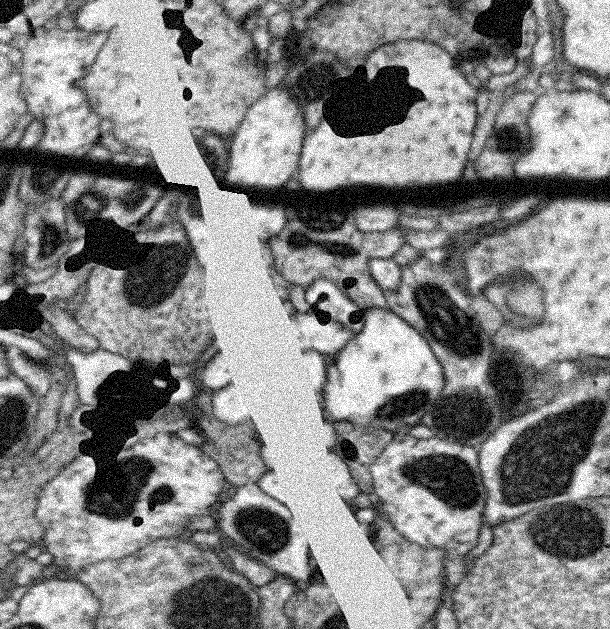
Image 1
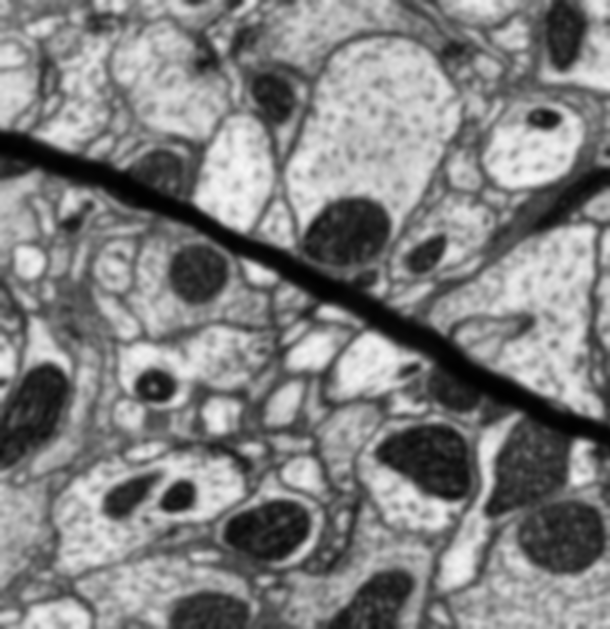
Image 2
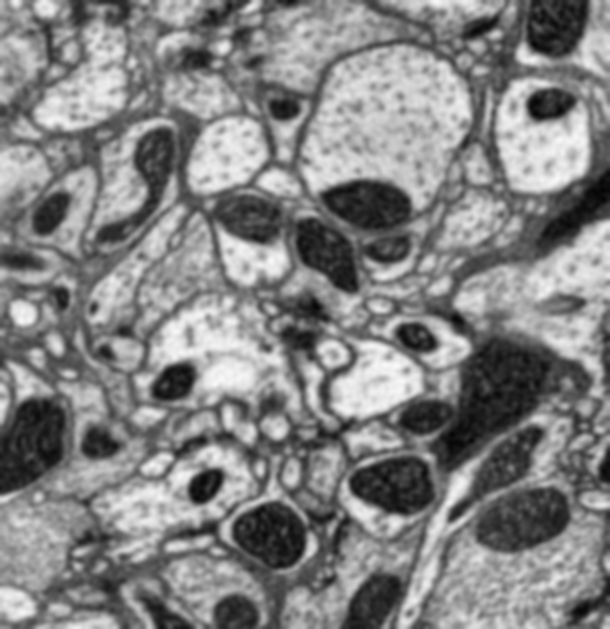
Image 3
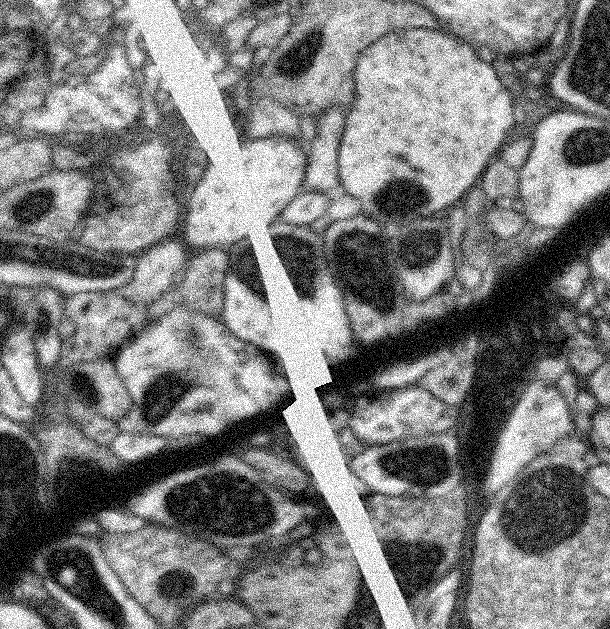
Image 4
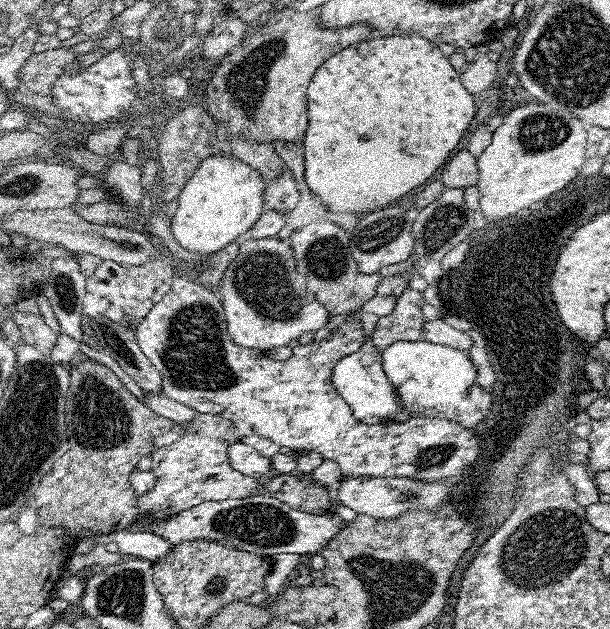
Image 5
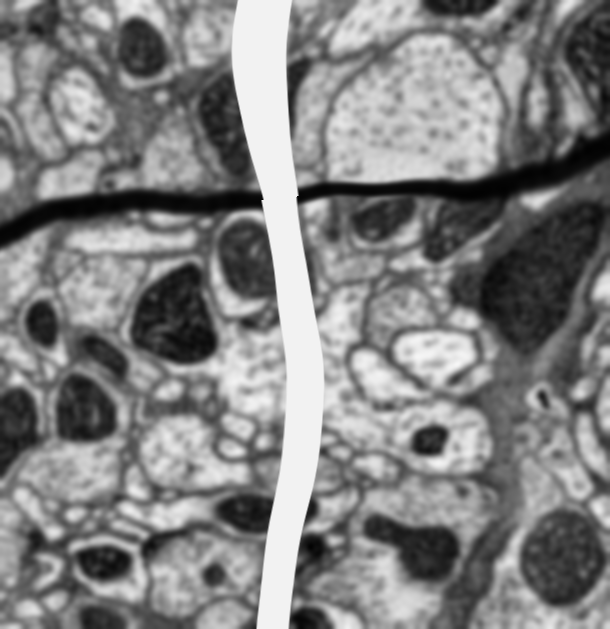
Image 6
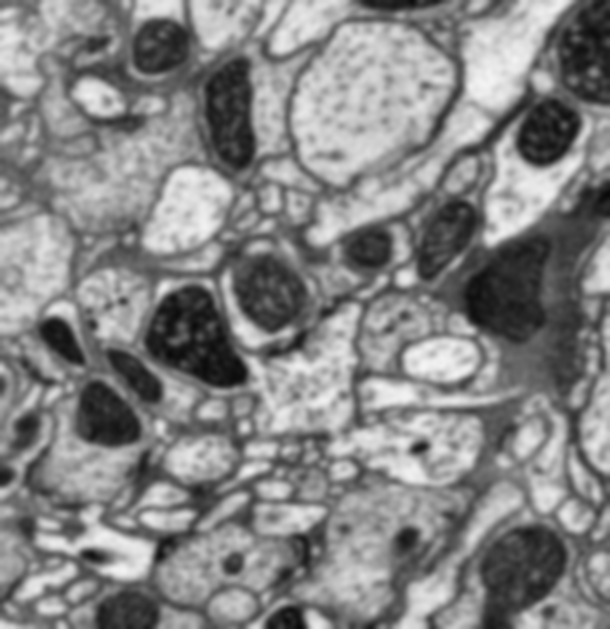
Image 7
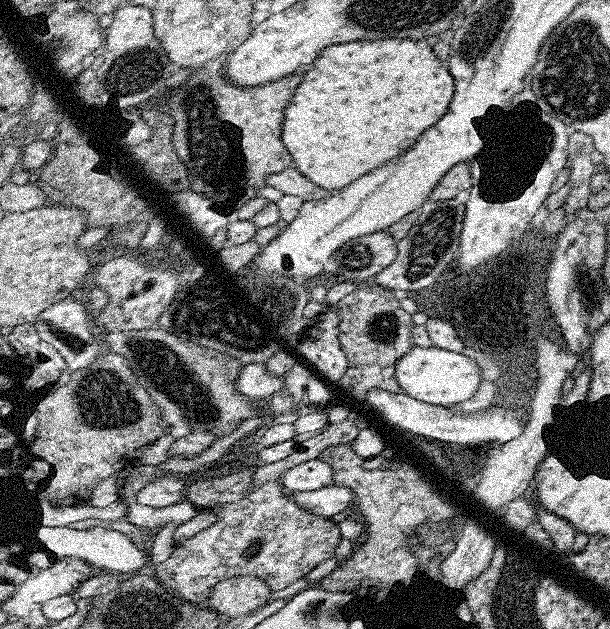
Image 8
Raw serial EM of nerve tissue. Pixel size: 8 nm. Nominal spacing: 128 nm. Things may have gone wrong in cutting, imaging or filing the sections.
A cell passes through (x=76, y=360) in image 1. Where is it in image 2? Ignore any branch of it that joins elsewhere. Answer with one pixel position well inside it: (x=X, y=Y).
(x=216, y=360)

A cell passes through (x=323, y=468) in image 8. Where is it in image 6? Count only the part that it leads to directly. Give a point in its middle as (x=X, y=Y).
(x=182, y=452)

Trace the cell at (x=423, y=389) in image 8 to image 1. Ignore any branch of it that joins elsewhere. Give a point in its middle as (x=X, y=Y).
(x=393, y=378)

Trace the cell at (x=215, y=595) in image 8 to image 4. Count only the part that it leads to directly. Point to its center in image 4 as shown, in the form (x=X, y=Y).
(x=211, y=617)

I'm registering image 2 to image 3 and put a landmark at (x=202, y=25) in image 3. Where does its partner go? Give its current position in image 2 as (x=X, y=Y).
(x=196, y=31)

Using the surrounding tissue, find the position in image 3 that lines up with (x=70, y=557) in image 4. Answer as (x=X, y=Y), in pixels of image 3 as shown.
(x=144, y=576)

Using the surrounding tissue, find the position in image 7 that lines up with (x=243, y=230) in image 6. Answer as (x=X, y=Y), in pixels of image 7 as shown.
(x=251, y=248)

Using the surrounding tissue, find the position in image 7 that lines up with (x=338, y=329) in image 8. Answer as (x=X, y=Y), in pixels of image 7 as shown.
(x=346, y=332)

